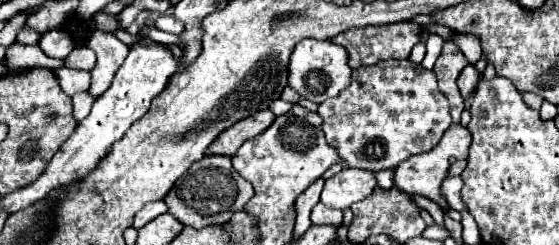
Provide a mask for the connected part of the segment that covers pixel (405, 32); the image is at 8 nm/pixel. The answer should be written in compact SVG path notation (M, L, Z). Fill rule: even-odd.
M406 21L406 23L392 23L392 25L370 25L362 29L350 29L344 33L338 33L332 37L332 43L338 43L346 47L348 51L348 63L352 69L358 69L362 65L374 65L378 61L386 59L408 59L412 47L420 41L422 27L418 23Z

